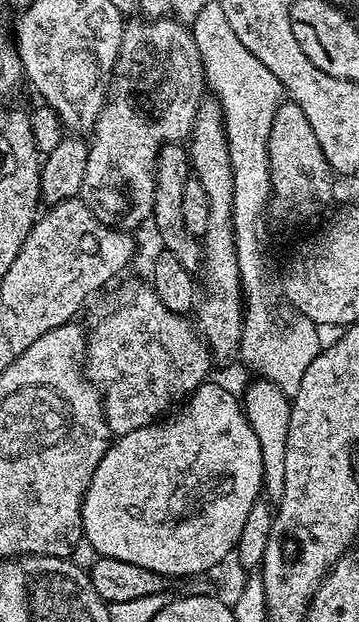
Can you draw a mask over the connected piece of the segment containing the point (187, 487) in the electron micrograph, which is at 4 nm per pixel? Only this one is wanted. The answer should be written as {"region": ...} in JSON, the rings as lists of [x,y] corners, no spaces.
{"region":[[[207,383],[195,389],[177,411],[171,412],[165,419],[159,419],[152,425],[140,427],[140,431],[128,431],[128,435],[117,438],[106,450],[104,459],[96,467],[92,475],[92,483],[82,501],[82,532],[84,539],[90,544],[98,557],[124,559],[124,563],[136,563],[136,567],[148,567],[148,571],[156,571],[162,577],[194,577],[197,573],[206,573],[213,565],[218,565],[226,556],[235,552],[244,523],[248,518],[255,501],[263,492],[262,461],[260,440],[249,425],[249,419],[243,409],[243,402],[233,397],[222,385]]]}

